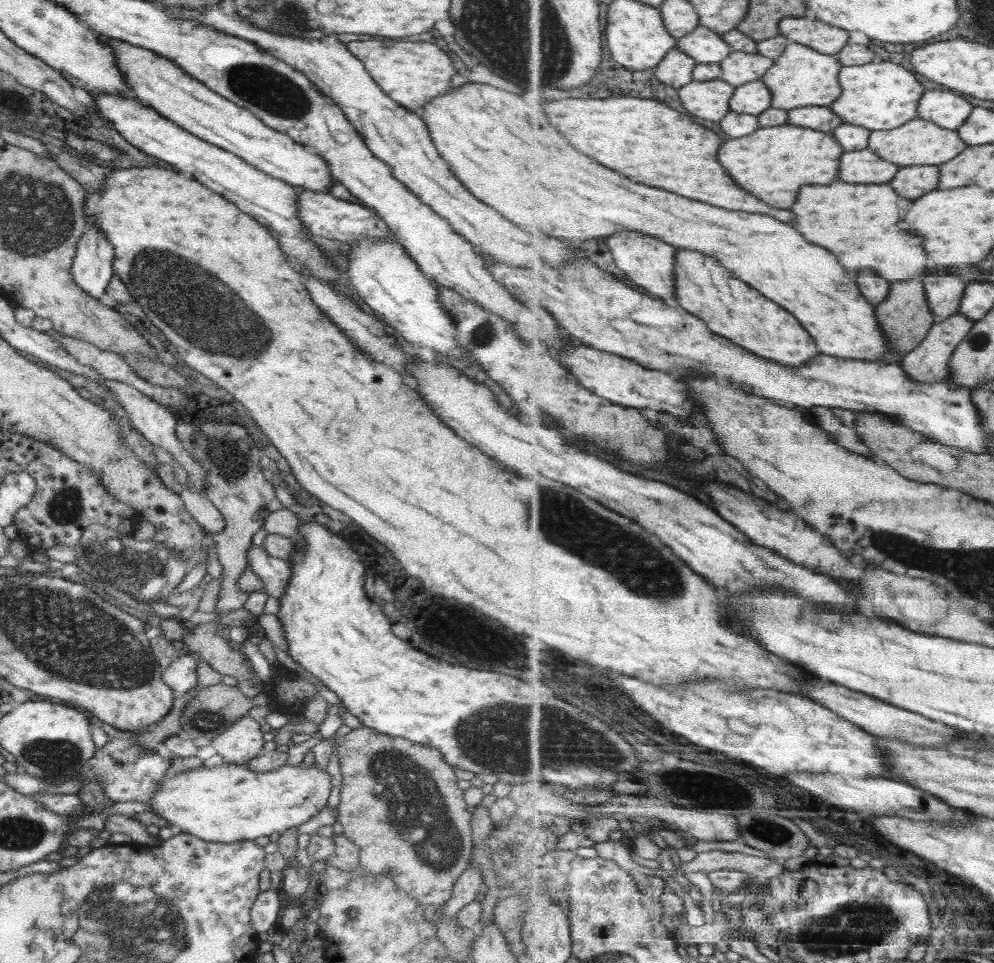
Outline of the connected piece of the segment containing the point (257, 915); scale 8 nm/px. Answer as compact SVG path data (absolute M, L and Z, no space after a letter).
M279 890L260 892L250 911L251 925L257 933L272 933L273 925L278 920L282 907Z

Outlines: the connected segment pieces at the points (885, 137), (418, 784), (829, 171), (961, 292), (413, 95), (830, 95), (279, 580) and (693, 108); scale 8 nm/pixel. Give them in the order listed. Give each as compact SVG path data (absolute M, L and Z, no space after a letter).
M918 117L894 130L873 131L870 148L886 160L891 160L903 167L914 165L943 165L960 156L969 144L958 131L944 128L942 125Z
M366 726L354 728L350 734L338 736L337 742L336 756L338 756L338 760L340 761L340 774L342 775L337 822L343 827L341 834L346 836L348 840L352 840L352 844L356 844L358 850L360 850L358 860L360 860L360 866L362 866L361 870L368 875L388 876L401 892L412 896L423 908L435 906L443 912L445 904L450 900L452 895L454 884L467 870L466 868L468 868L473 854L472 816L467 810L468 805L463 798L463 790L458 786L457 781L459 779L455 776L454 768L443 760L442 754L436 748L415 744L398 736L381 734L373 728Z
M788 123L784 126L761 127L754 134L736 138L734 142L725 142L726 146L720 150L720 162L732 172L732 176L748 191L758 194L764 201L778 206L778 208L792 208L798 198L800 190L810 184L830 184L840 179L843 167L843 156L846 153L844 145L836 140L836 135L819 131L815 128L801 127Z
M937 266L932 273L926 274L923 280L927 285L928 300L931 301L937 323L960 313L969 288L968 280L964 280L959 273L938 272Z
M364 40L364 42L348 42L348 50L364 63L368 75L378 83L378 86L395 100L402 108L415 111L428 104L428 100L450 92L452 76L456 76L456 68L450 56L428 41L398 42L398 40Z
M792 42L763 80L775 93L774 108L791 111L808 105L831 106L844 94L843 84L840 83L844 67L838 55L829 55L807 44Z
M254 544L247 556L247 564L260 577L268 595L280 600L280 596L284 596L284 588L288 588L292 578L292 563L283 558L269 556L262 547Z
M723 79L695 80L678 90L686 110L703 119L719 122L732 112L732 99L739 90L735 84Z

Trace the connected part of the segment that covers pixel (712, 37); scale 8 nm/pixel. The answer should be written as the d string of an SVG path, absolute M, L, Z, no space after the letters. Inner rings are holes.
M702 24L694 32L680 38L677 46L691 57L696 58L699 64L721 63L735 53L735 48L724 40L719 32Z

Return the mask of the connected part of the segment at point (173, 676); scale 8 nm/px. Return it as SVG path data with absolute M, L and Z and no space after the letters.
M189 653L172 660L172 664L164 668L161 677L173 691L188 692L198 686L196 668L198 668L198 661Z

